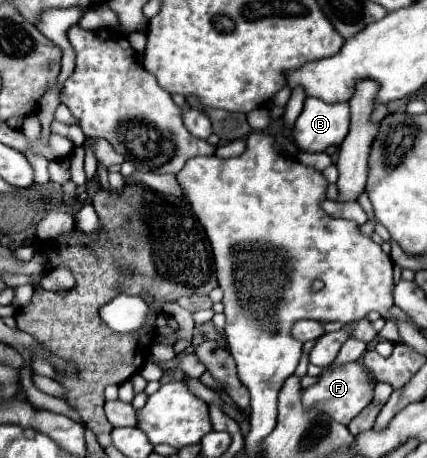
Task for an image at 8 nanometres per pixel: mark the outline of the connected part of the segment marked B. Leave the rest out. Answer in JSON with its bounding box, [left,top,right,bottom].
[291,98,349,152]

